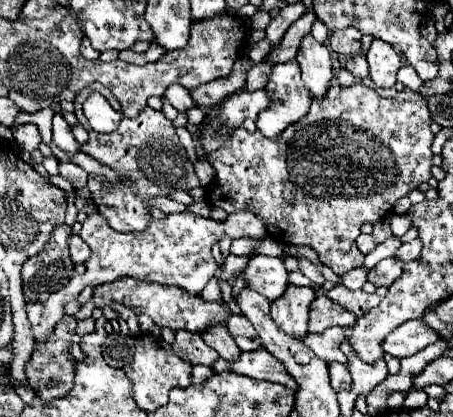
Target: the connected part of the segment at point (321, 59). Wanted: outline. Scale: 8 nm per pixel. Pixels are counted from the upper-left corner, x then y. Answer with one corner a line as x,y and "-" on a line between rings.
304,36
296,60
300,62
302,80
310,92
310,98
324,98
332,80
330,50
312,36

